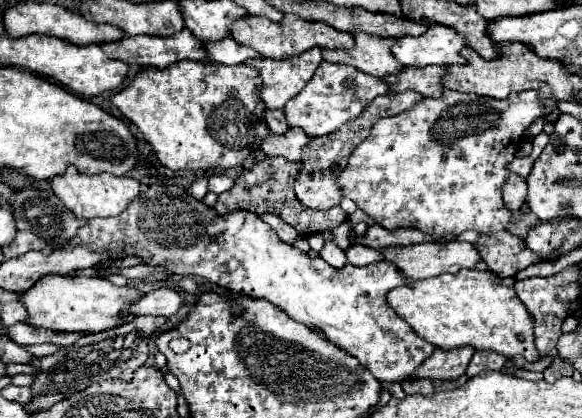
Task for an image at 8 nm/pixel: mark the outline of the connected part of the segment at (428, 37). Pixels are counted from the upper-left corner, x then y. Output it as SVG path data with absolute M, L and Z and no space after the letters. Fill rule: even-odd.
M431 25L421 37L399 37L393 45L393 57L405 67L427 65L463 65L463 37L445 25Z

